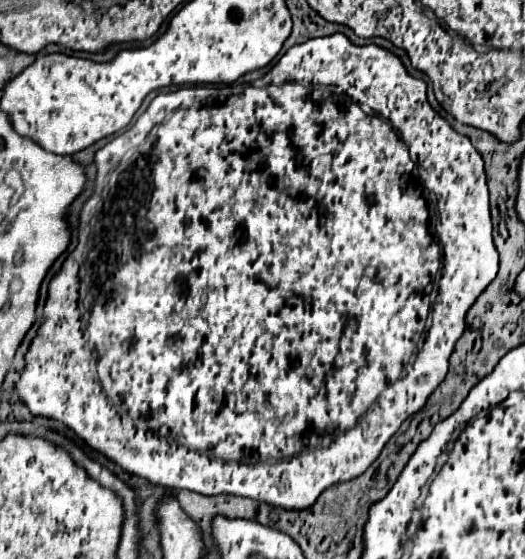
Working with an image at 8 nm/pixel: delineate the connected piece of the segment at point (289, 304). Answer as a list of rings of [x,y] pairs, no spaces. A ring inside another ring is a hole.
[[[336,33],[330,37],[318,37],[314,41],[306,41],[306,45],[296,45],[262,79],[258,79],[246,87],[236,87],[236,85],[232,85],[232,87],[230,85],[228,87],[182,87],[182,89],[172,91],[172,93],[160,93],[124,135],[116,137],[95,153],[94,164],[97,169],[96,189],[92,199],[88,199],[88,203],[82,209],[80,243],[64,261],[60,273],[50,281],[48,299],[44,305],[44,319],[46,321],[38,329],[38,335],[34,337],[34,341],[26,353],[26,367],[20,375],[16,391],[18,391],[20,399],[28,405],[32,415],[42,415],[42,417],[66,423],[92,449],[104,453],[108,459],[116,461],[128,473],[140,475],[154,485],[162,485],[162,487],[170,487],[170,489],[186,489],[186,491],[194,491],[200,495],[222,495],[222,493],[224,495],[238,495],[238,497],[248,497],[248,499],[256,499],[256,501],[262,501],[268,505],[274,505],[274,507],[284,507],[284,509],[306,509],[306,507],[314,505],[314,501],[318,499],[318,495],[324,489],[338,485],[338,483],[344,483],[344,481],[350,481],[350,479],[356,479],[358,475],[362,475],[372,465],[372,461],[380,455],[380,451],[384,449],[388,439],[400,429],[404,419],[408,419],[410,415],[414,415],[416,411],[420,411],[424,407],[430,393],[438,387],[448,373],[448,359],[452,355],[454,343],[460,339],[460,335],[464,333],[464,327],[466,327],[466,323],[464,323],[466,311],[474,305],[478,295],[494,281],[494,277],[498,273],[499,255],[496,247],[494,247],[494,241],[492,241],[488,187],[486,187],[484,161],[482,161],[480,153],[472,147],[468,137],[458,135],[430,107],[430,103],[426,101],[426,83],[410,77],[406,73],[402,61],[394,53],[390,53],[382,47],[376,47],[376,45],[364,45],[364,47],[352,45],[342,33]],[[292,79],[314,79],[314,81],[320,79],[320,83],[312,85],[312,81],[308,81],[308,87],[306,87],[306,85],[292,81]],[[426,187],[428,187],[428,191],[432,191],[436,195],[436,209],[438,209],[436,237],[432,233],[432,215],[430,215]],[[438,247],[442,249],[442,277],[438,277],[438,285],[434,285],[434,279],[440,271],[440,249]],[[428,311],[432,311],[432,325],[426,333],[424,345],[418,347]]]

